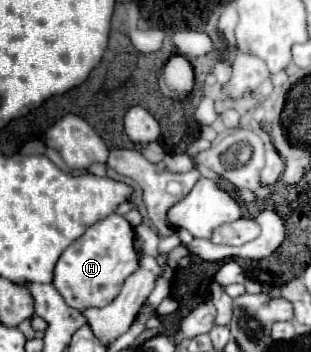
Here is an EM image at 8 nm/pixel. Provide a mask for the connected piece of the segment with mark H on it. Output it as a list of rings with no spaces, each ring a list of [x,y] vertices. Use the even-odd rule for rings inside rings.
[[[111,213],[91,225],[81,239],[69,245],[59,257],[53,273],[53,287],[69,303],[85,311],[89,307],[105,307],[121,291],[123,281],[139,269],[139,253],[135,249],[135,229],[117,213]]]

